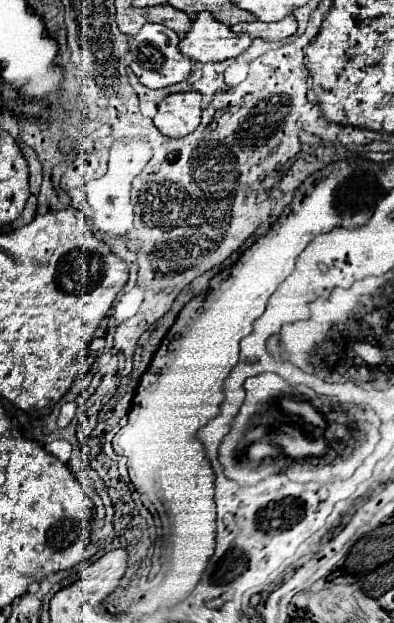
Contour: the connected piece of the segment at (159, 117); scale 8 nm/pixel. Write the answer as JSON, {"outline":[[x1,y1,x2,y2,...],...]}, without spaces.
{"outline":[[195,90,169,94,157,106,153,122,169,138,191,134,201,122,201,94]]}

